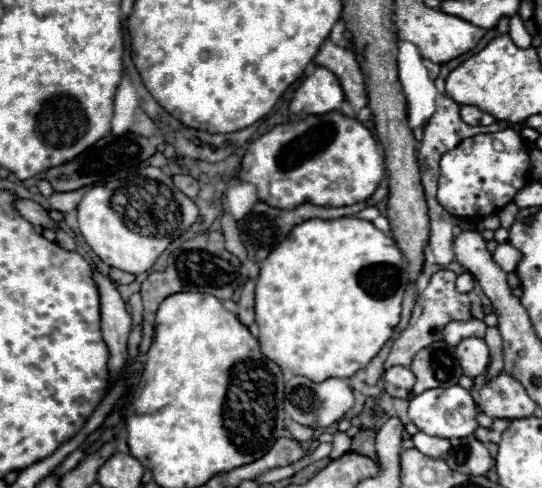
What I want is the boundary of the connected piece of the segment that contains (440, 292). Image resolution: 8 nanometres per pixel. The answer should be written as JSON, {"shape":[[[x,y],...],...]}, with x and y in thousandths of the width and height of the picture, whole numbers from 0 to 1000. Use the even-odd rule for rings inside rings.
{"shape":[[[817,549],[817,553],[810,553],[810,557],[803,557],[795,566],[792,586],[769,611],[769,623],[762,631],[762,643],[758,643],[758,656],[755,656],[751,672],[744,680],[736,680],[736,689],[729,693],[729,701],[721,709],[721,721],[718,721],[714,738],[710,738],[710,754],[721,754],[729,746],[755,750],[762,730],[777,713],[784,713],[784,709],[792,709],[792,705],[817,693],[817,672],[828,660],[862,660],[862,656],[873,652],[869,648],[869,615],[865,615],[862,602],[843,598],[839,578],[843,578],[843,561],[836,553]]]}

